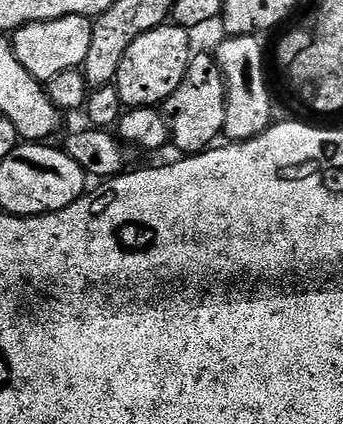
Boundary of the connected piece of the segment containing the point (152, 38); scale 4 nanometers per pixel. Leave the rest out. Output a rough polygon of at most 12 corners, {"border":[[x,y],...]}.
{"border":[[189,31],[138,36],[114,83],[125,107],[159,107],[182,84]]}

